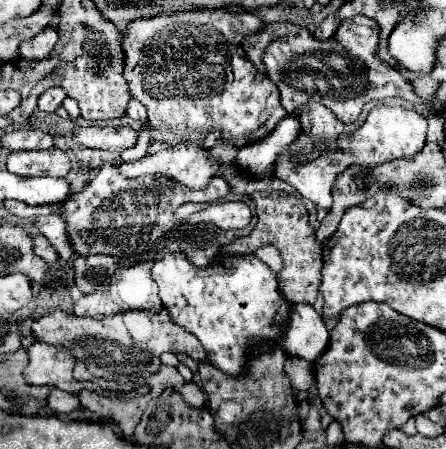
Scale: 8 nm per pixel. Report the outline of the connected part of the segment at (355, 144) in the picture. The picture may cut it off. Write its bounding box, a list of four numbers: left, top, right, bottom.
[276,106,427,208]

